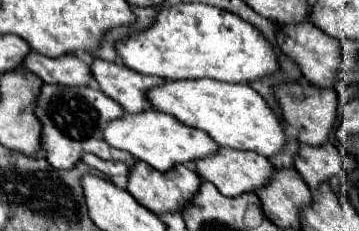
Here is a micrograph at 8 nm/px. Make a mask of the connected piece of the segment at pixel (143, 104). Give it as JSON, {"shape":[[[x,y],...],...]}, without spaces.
{"shape":[[[98,57],[92,63],[92,75],[100,91],[118,101],[128,113],[142,113],[152,109],[148,91],[164,85],[164,79],[160,77],[142,75],[122,63],[108,63]]]}

